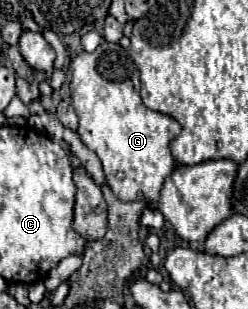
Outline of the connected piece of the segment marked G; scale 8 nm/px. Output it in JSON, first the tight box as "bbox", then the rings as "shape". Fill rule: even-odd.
{"bbox":[71,42,181,202],"shape":[[[101,42],[95,52],[79,52],[71,64],[71,102],[79,116],[77,134],[81,142],[93,150],[107,178],[107,184],[123,202],[129,200],[159,200],[165,178],[175,168],[169,142],[179,136],[181,126],[167,114],[149,110],[139,96],[139,72],[129,52],[121,44]],[[123,170],[125,178],[117,180],[117,172]]]}

